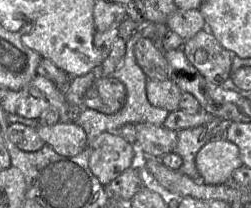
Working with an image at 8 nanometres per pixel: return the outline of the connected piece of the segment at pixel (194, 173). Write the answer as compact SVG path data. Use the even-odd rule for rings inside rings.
M212 118L209 122L192 128L177 131L177 144L175 153L181 156L183 162L180 172L195 181L201 181L201 176L196 168L195 159L199 150L211 140L212 130L226 119Z

